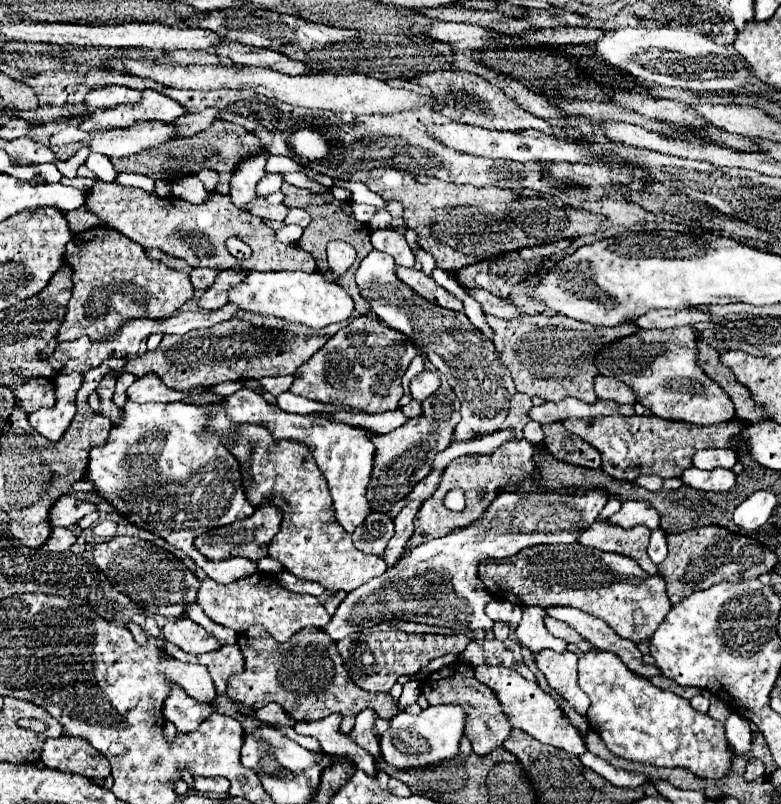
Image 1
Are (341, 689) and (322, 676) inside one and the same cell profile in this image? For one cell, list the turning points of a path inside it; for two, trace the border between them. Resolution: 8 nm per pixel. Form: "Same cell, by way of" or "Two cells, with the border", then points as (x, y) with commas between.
Same cell, by way of (337, 690)

